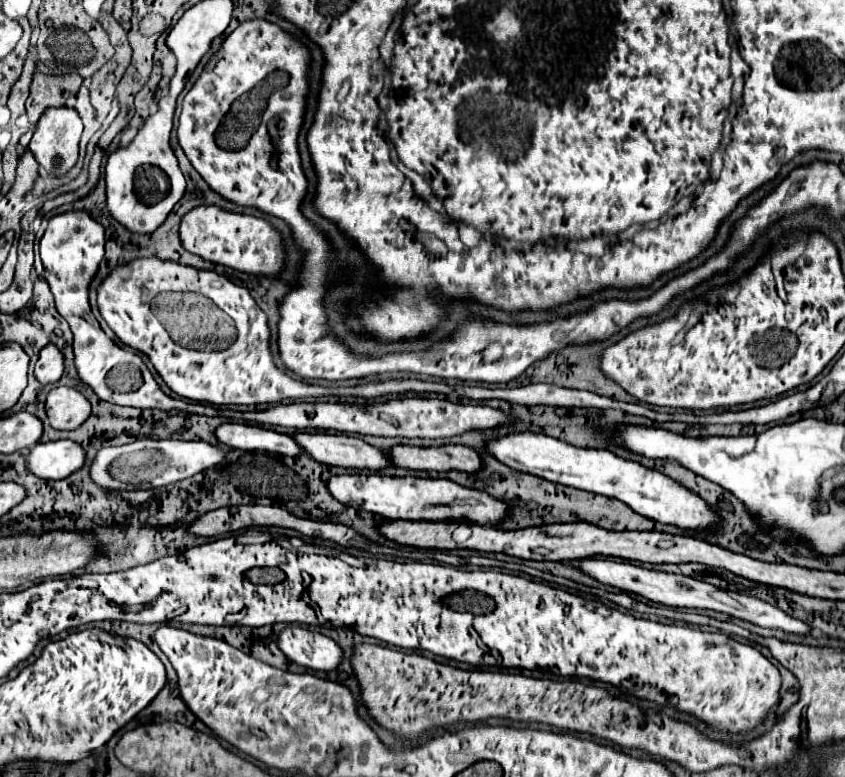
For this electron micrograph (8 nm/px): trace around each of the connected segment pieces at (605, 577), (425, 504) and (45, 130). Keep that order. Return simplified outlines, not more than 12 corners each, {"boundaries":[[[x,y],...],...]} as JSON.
{"boundaries":[[[632,563],[572,567],[604,585],[680,609],[718,611],[792,635],[808,623],[758,597]],[[336,475],[330,493],[386,519],[500,525],[508,503],[450,479]],[[48,109],[28,149],[50,175],[78,161],[76,109]]]}

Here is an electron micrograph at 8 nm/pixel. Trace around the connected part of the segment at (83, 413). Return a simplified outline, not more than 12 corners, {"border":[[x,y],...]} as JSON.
{"border":[[72,387],[48,393],[54,429],[78,429],[90,417],[90,401]]}

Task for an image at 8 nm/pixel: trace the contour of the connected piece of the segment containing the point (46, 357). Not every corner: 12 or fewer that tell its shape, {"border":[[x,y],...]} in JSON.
{"border":[[56,345],[40,349],[34,375],[42,385],[56,383],[64,357]]}

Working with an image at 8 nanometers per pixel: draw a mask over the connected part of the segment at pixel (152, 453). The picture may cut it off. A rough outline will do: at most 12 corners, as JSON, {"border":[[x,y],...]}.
{"border":[[142,439],[102,447],[104,489],[156,489],[220,465],[224,443]]}

